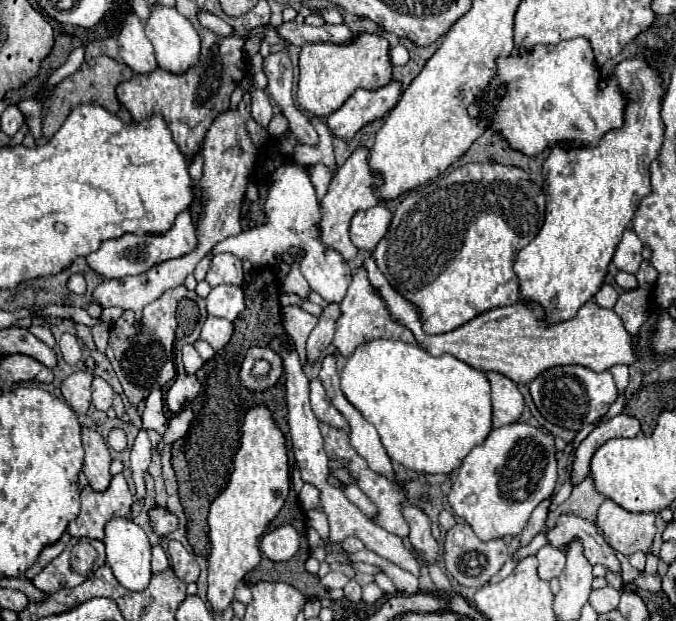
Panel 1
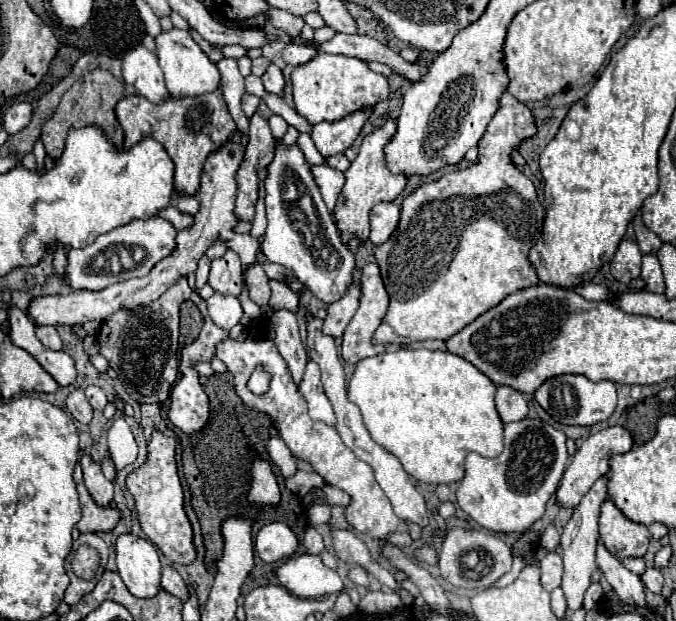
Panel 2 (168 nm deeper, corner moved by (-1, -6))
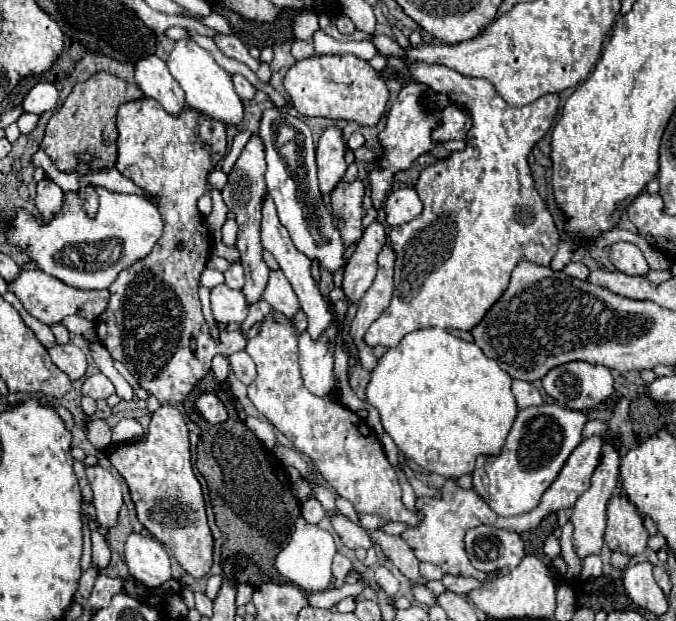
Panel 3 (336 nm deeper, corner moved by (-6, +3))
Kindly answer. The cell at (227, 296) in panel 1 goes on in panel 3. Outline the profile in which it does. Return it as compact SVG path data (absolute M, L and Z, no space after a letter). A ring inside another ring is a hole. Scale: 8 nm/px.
M218 285L210 293L212 313L218 323L242 323L248 315L248 305L242 291L230 289L228 285Z

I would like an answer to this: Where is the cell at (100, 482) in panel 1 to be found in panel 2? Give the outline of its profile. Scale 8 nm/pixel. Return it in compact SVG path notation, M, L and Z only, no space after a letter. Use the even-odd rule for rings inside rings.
M87 452L81 454L79 464L83 466L83 476L85 476L85 486L93 500L101 506L109 504L113 500L113 484L103 476L101 464L95 462Z

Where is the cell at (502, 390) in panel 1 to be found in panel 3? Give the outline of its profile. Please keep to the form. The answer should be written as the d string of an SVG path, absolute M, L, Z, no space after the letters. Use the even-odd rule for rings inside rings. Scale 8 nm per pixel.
M514 381L512 383L512 393L516 397L516 403L518 403L518 409L524 409L524 407L530 407L530 405L542 405L542 395L540 391L528 383L528 381Z

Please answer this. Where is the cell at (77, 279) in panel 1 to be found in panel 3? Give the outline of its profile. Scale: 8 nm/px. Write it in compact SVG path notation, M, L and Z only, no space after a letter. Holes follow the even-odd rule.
M46 177L38 183L38 193L36 193L34 205L42 215L56 215L56 211L60 211L62 195L64 195L64 191Z

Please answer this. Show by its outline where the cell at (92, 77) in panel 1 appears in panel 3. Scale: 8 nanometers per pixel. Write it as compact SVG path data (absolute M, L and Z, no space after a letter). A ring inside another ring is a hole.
M96 73L88 81L78 83L72 93L66 97L64 105L58 109L58 113L52 115L52 119L46 125L46 135L40 143L42 151L52 159L52 163L60 171L74 171L80 163L80 155L92 155L94 161L90 167L94 171L98 169L110 169L116 165L116 113L122 103L126 103L126 81L122 81L116 75L110 73Z

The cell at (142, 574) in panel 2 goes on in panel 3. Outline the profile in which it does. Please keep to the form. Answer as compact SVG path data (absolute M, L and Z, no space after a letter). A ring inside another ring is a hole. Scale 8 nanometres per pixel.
M130 533L126 539L124 557L130 575L148 587L158 587L172 577L168 551L150 535Z

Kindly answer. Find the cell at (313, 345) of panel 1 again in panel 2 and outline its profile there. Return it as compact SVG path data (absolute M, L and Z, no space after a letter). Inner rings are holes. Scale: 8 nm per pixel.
M359 268L355 270L355 280L351 284L351 288L347 290L347 296L343 296L343 300L337 300L333 304L327 306L327 318L323 322L323 334L333 336L333 338L341 338L341 334L345 332L351 316L357 312L359 306Z

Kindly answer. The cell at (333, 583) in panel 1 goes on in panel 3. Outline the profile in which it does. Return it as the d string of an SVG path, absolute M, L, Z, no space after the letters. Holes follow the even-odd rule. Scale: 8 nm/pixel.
M298 517L294 521L294 533L286 549L282 549L276 557L276 569L280 575L290 579L300 589L312 593L312 591L324 591L330 587L332 581L332 557L336 555L334 537L328 531L322 531L318 525L310 525L304 521L304 517Z

